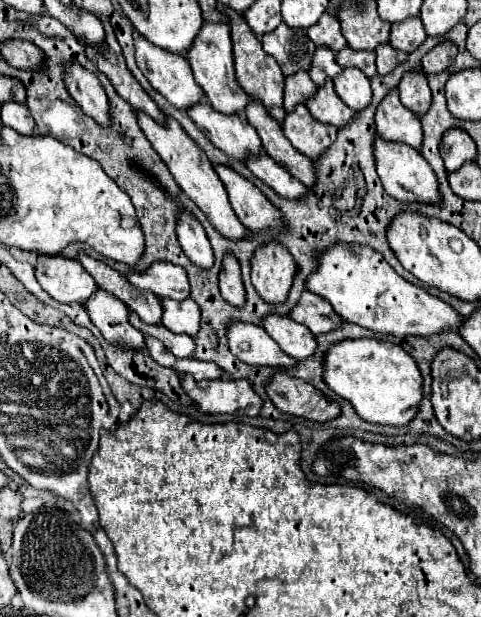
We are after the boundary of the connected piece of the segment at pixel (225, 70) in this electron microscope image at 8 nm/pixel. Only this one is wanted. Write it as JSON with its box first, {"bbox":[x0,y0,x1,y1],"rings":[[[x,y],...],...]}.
{"bbox":[186,24,248,114],"rings":[[[204,24],[194,40],[194,46],[186,54],[188,64],[192,66],[196,82],[206,92],[212,108],[222,114],[240,114],[244,112],[248,98],[246,92],[240,90],[234,78],[234,58],[232,58],[232,42],[230,42],[230,28],[226,24]]]}

